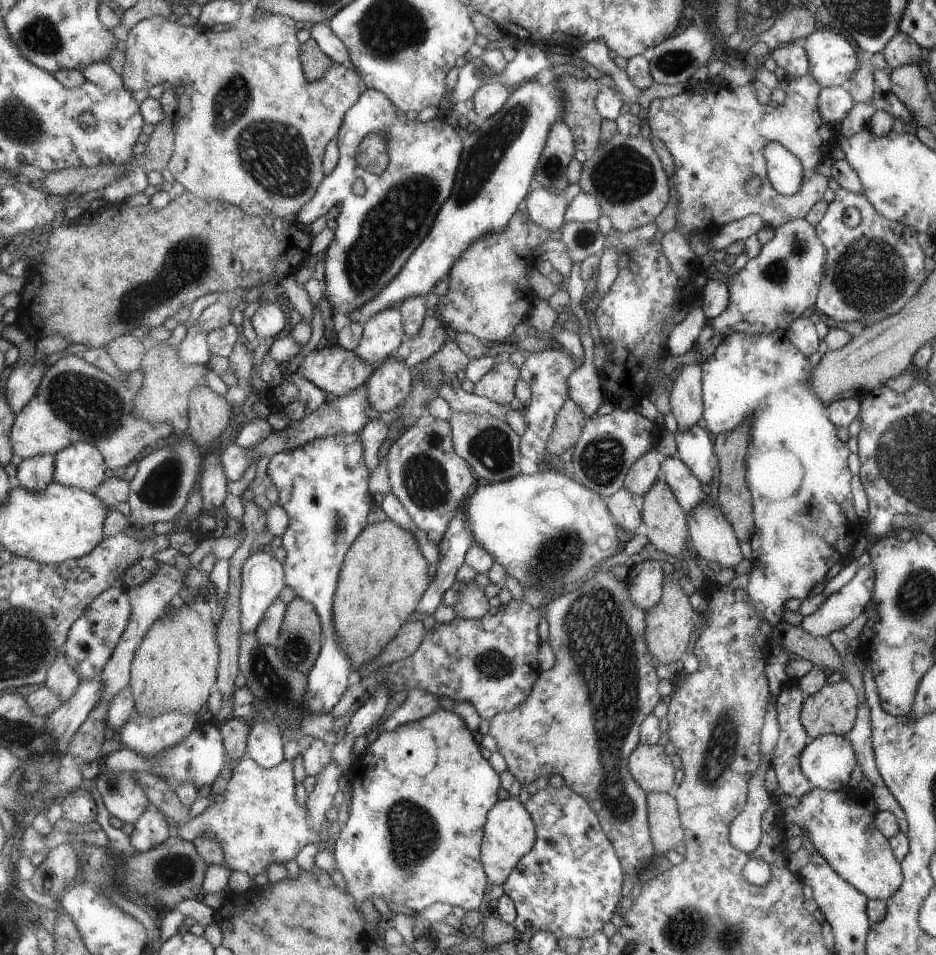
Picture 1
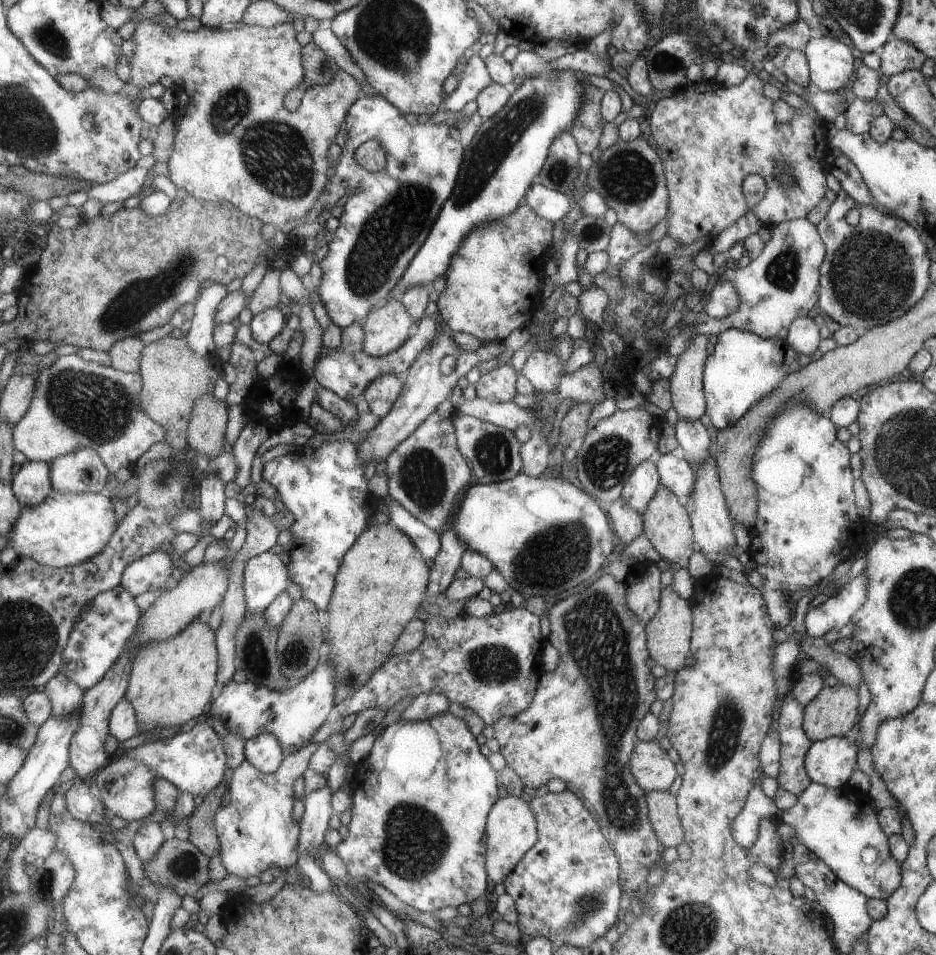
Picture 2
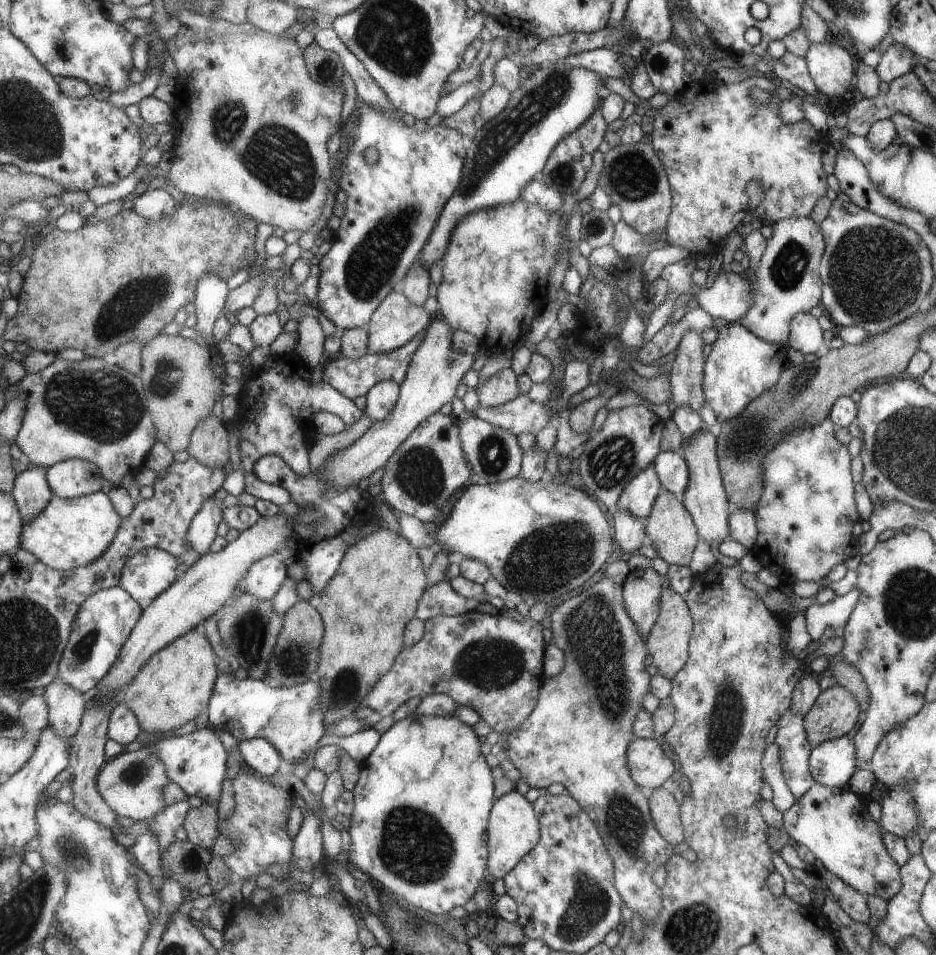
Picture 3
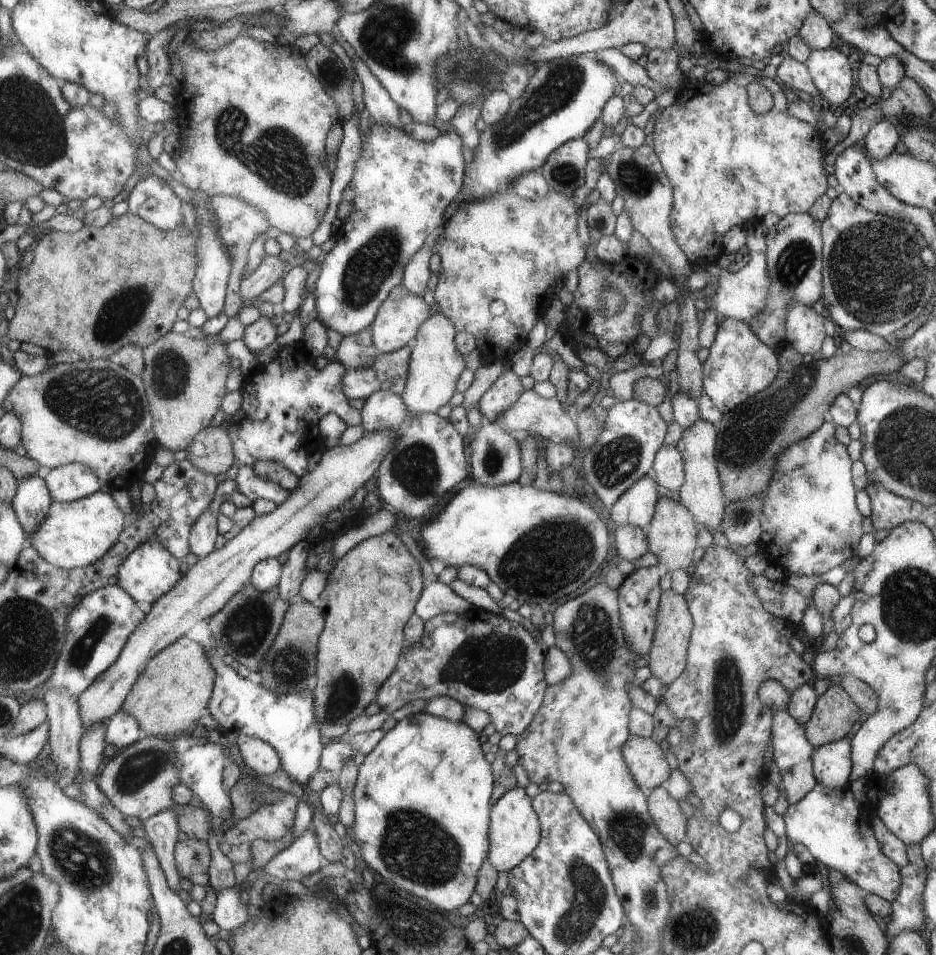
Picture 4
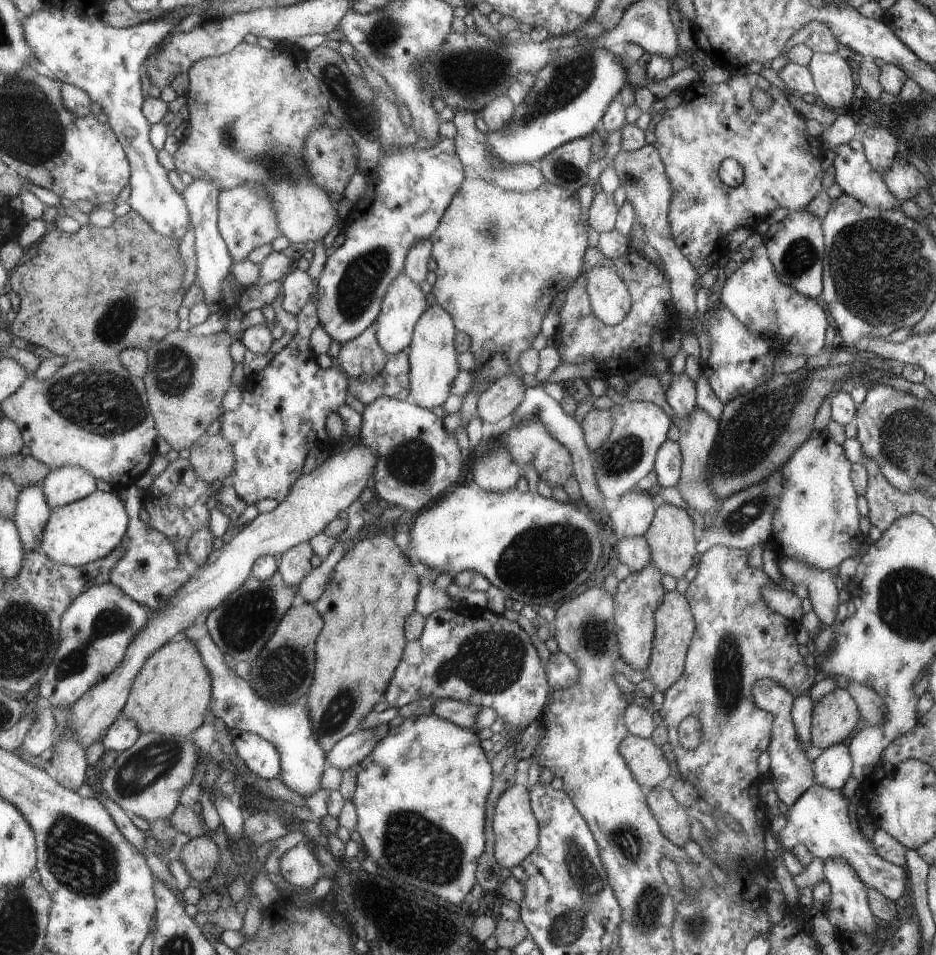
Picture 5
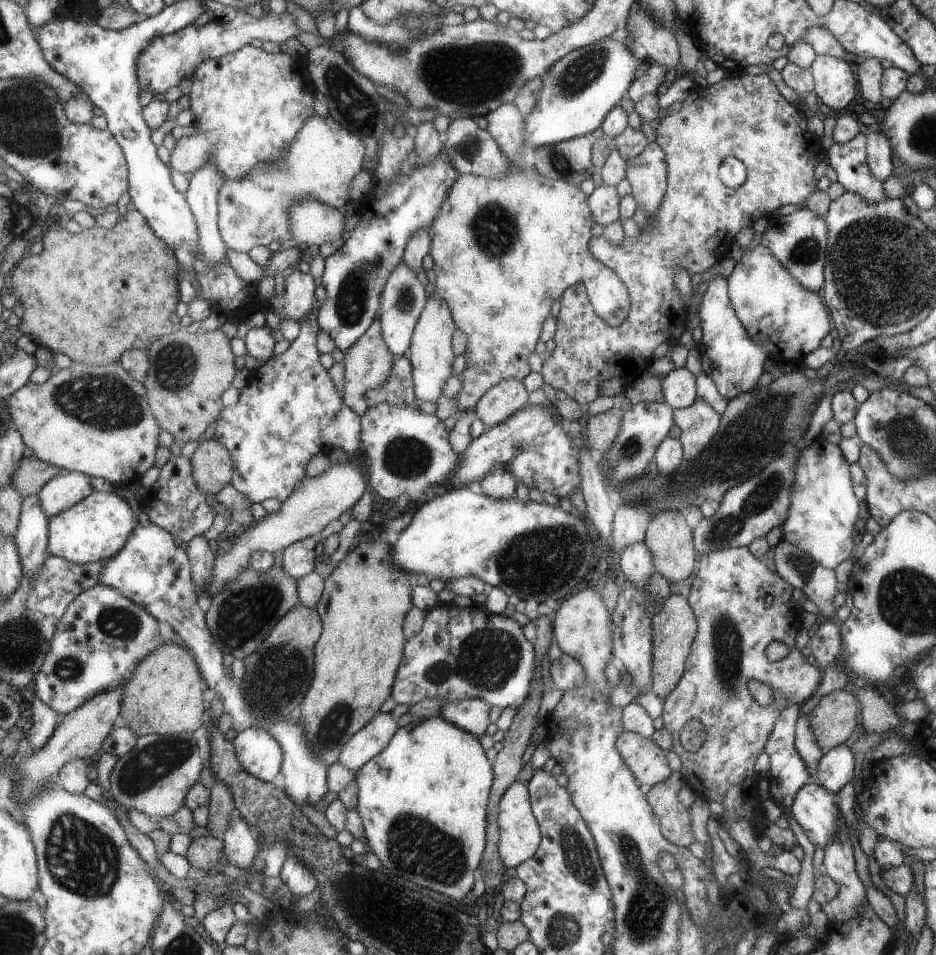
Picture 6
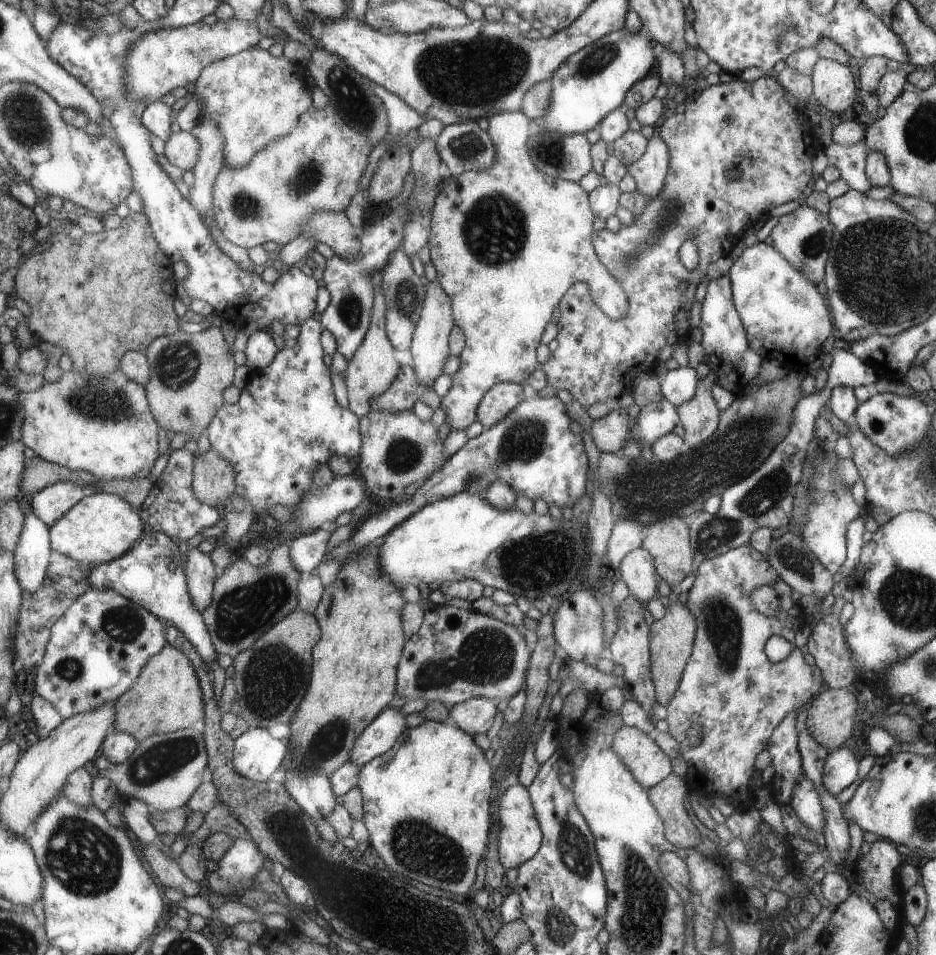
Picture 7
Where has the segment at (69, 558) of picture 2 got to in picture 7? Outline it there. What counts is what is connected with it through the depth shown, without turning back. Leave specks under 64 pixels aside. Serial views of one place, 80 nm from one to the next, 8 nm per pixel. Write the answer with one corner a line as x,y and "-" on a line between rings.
90,492
50,528
52,548
89,566
103,565
127,554
146,531
145,518
130,502
107,492

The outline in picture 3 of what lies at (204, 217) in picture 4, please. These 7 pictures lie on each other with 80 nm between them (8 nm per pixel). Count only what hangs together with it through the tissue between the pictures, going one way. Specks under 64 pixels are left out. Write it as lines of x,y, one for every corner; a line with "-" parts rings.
205,273
197,283
195,305
198,323
195,328
203,336
214,334
214,324
226,309
230,295
227,279
217,273

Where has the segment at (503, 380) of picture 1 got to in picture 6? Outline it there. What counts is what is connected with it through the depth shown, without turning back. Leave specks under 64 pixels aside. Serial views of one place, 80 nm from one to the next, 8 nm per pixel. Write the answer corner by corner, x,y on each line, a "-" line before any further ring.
507,379
497,383
476,406
476,416
488,427
505,422
529,402
530,392
517,379

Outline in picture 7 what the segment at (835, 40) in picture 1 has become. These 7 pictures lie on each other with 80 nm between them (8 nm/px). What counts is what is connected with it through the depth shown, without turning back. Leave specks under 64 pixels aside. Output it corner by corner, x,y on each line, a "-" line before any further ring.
819,58
809,77
813,79
815,100
829,112
843,112
857,98
855,80
847,65

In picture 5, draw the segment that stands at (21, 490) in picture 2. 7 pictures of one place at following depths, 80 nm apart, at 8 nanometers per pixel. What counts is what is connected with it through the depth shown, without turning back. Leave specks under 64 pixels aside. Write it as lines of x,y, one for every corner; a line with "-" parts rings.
41,483
22,489
14,523
21,533
25,552
40,551
51,516
52,508
47,502
44,486

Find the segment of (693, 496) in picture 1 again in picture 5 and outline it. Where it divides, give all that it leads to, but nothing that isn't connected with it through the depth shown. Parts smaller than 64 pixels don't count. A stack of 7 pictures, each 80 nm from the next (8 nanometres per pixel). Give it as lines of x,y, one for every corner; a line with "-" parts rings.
665,440
657,449
654,470
659,486
675,486
680,477
680,448
677,441

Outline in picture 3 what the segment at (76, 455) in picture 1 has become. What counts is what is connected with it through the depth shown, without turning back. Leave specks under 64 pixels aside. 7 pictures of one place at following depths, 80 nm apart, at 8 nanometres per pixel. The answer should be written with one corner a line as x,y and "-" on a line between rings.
67,459
48,468
48,481
55,495
72,499
90,495
105,486
97,464
85,459

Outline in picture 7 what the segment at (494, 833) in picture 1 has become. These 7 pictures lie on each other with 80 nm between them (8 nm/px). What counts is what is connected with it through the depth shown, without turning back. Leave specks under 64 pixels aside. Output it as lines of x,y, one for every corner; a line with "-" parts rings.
518,783
506,789
500,799
499,818
501,830
498,843
501,862
506,869
519,868
541,850
544,841
544,830
537,818
529,787
525,788

